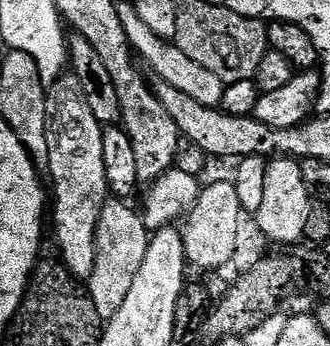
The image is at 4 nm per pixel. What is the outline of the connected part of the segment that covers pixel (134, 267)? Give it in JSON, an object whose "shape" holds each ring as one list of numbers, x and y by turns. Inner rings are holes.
{"shape":[[117,197,107,198,100,225,96,227,96,269,90,274,88,290,92,305,96,305,96,313,100,313,103,321,120,313,120,305,124,305,132,281,136,281,136,273,140,273,140,265,144,265,148,253,152,232,144,225,141,214,135,208,133,211,130,205]]}

